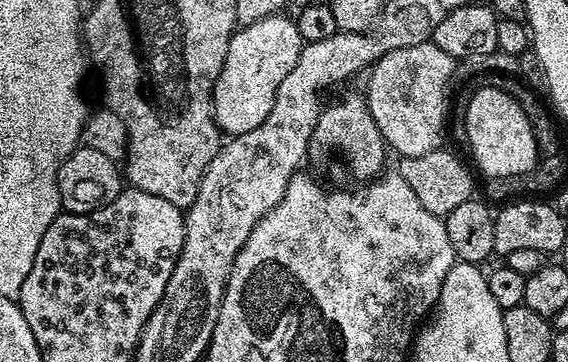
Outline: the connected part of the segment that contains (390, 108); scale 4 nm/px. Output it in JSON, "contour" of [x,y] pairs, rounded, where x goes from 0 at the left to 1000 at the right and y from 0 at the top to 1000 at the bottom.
{"contour":[[[762,110],[732,119],[732,130],[704,130],[697,141],[683,141],[667,169],[658,171],[650,193],[651,227],[641,243],[644,293],[655,307],[655,329],[662,329],[662,351],[669,351],[669,373],[680,387],[688,414],[701,420],[702,436],[725,428],[754,428],[754,417],[780,409],[785,378],[785,320],[792,312],[792,221],[803,213],[803,160],[789,152],[789,141],[775,141]]]}

